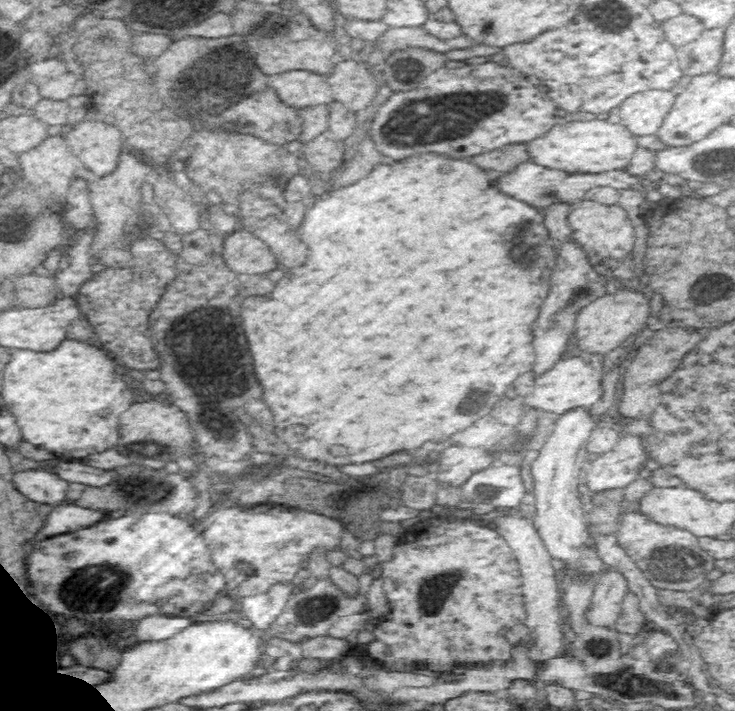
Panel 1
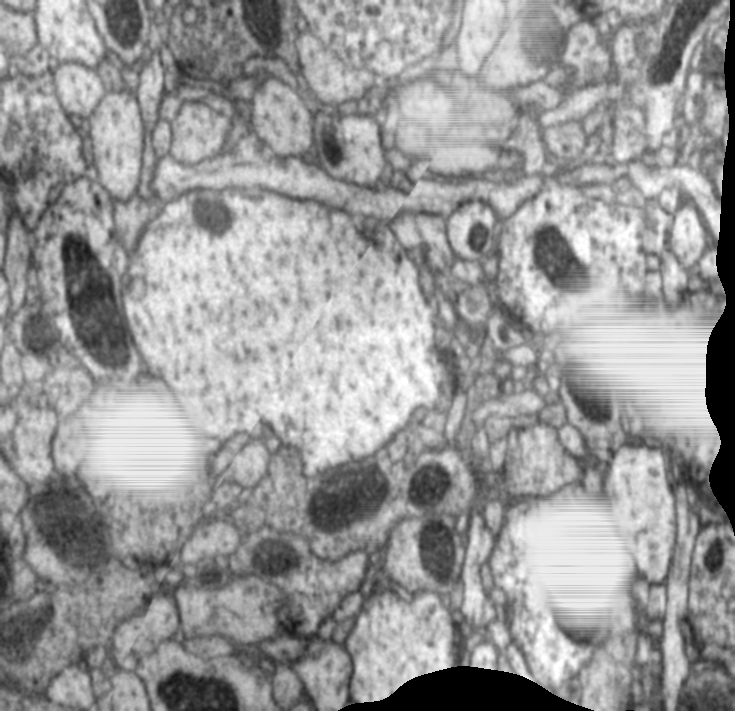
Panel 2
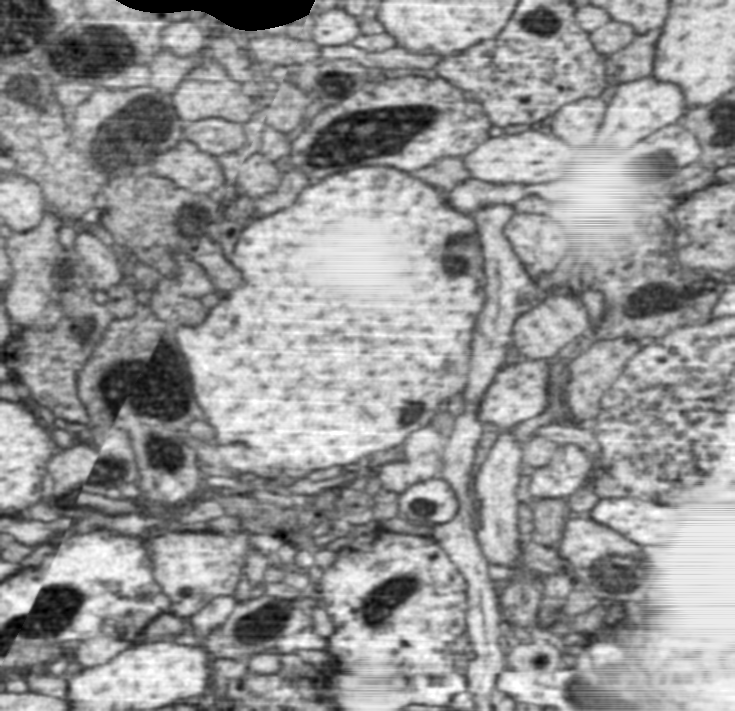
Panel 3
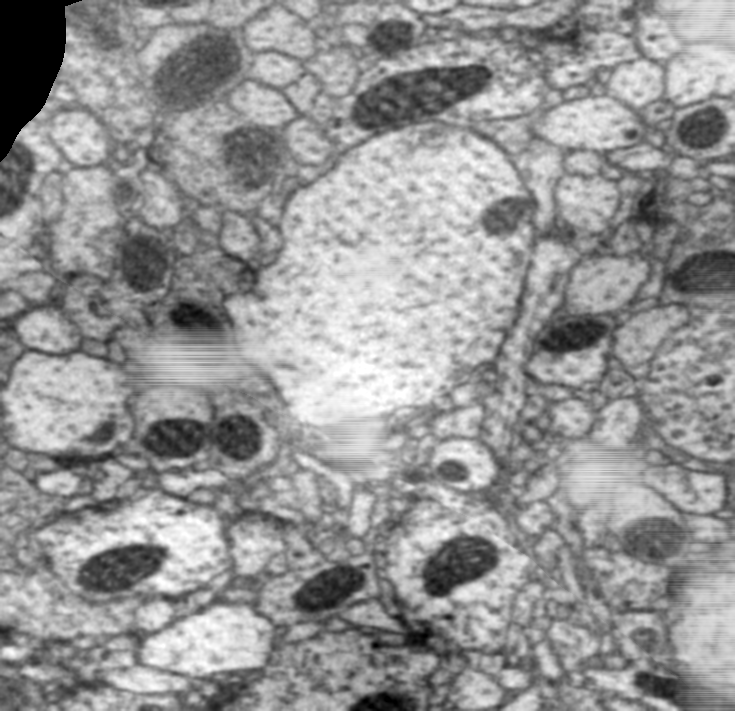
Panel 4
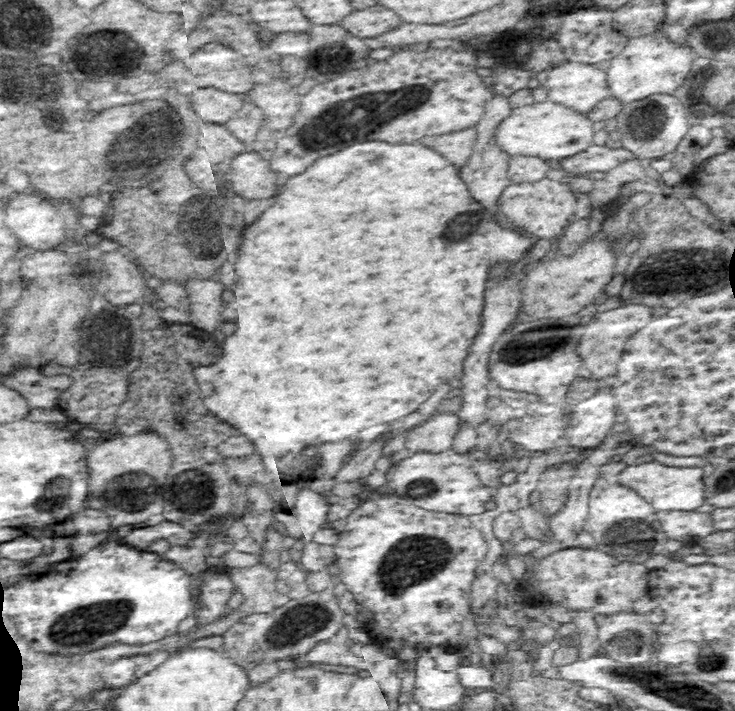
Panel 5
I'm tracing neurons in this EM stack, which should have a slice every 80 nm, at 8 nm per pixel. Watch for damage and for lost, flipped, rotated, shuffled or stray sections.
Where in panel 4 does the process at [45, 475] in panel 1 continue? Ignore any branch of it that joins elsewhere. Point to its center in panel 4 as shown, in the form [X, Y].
[65, 484]

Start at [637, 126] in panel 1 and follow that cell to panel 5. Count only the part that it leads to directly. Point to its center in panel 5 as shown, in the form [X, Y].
[575, 86]

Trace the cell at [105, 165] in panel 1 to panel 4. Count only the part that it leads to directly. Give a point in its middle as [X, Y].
[79, 136]

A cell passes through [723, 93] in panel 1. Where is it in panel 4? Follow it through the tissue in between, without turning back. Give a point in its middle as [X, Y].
[709, 69]

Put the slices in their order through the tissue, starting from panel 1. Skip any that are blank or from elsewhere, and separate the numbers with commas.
1, 3, 2, 4, 5

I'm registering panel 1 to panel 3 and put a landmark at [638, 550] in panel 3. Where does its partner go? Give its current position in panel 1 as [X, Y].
[696, 542]

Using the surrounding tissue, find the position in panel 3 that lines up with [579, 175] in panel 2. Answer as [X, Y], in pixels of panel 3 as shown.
[481, 610]

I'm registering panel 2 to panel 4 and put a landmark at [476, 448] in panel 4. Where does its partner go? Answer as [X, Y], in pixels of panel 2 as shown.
[456, 218]

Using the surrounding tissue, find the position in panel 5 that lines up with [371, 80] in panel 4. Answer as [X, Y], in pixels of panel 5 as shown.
[311, 105]

